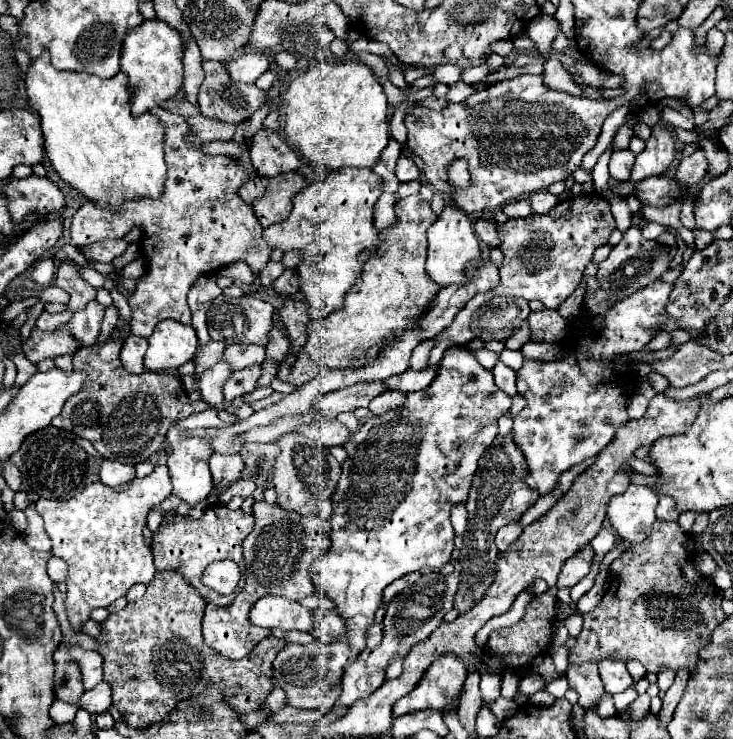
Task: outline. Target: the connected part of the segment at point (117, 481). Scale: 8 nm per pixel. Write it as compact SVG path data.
M104 460L100 468L100 480L106 486L120 486L124 482L130 482L134 478L134 466L122 464L116 460Z

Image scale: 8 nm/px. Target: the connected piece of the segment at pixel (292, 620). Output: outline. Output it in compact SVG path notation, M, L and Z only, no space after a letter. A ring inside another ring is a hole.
M264 596L250 610L250 624L262 628L282 628L282 630L302 630L310 632L314 626L312 612L298 602L282 596Z

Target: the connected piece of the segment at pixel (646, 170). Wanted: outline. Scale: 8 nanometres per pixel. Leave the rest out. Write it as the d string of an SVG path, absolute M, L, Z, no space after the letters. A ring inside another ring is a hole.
M660 122L652 128L652 136L646 140L644 152L636 156L634 168L632 168L632 182L646 180L650 176L662 176L672 160L674 160L676 144L672 140L672 134L666 130L666 126ZM652 148L652 150L648 150Z

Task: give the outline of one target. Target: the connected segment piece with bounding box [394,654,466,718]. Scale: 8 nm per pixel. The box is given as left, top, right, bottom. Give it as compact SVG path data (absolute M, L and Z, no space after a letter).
M444 654L426 670L418 686L394 704L394 718L418 710L442 710L454 696L460 696L466 680L466 666L460 656Z

